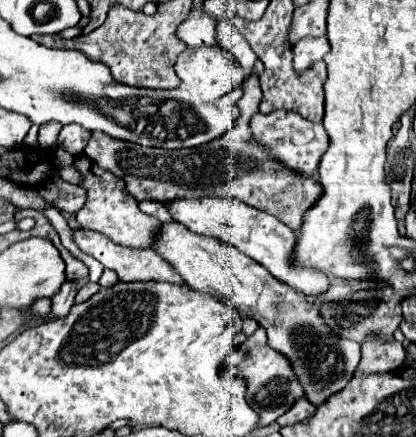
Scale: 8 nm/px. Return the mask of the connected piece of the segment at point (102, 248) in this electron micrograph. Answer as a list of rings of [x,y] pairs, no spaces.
[[[73,229],[73,241],[75,245],[95,257],[97,261],[103,263],[103,267],[109,267],[113,269],[121,281],[149,281],[149,279],[155,279],[155,281],[169,281],[169,283],[183,283],[183,279],[173,271],[173,267],[163,259],[159,257],[153,249],[133,249],[133,247],[125,247],[125,245],[115,245],[111,239],[107,239],[105,235],[97,233],[97,231],[89,231],[89,229]]]

